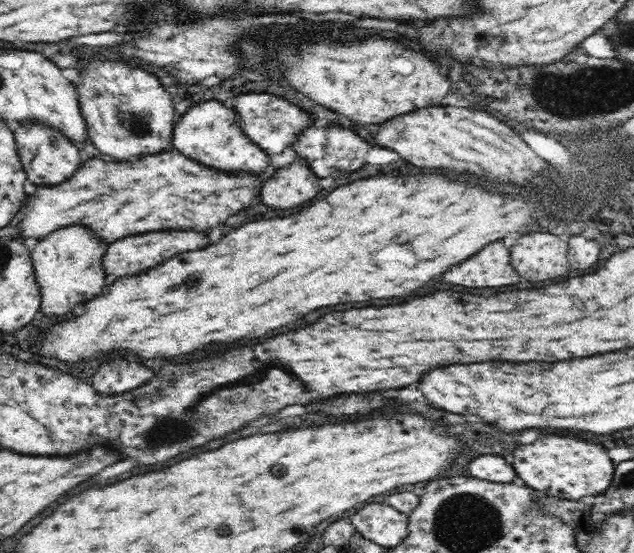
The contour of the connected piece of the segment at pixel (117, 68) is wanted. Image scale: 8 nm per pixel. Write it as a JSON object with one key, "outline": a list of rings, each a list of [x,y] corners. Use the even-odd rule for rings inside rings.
{"outline":[[[93,61],[81,69],[76,88],[88,139],[107,155],[107,161],[127,161],[145,153],[159,153],[171,143],[177,123],[173,101],[155,75],[125,61]]]}

